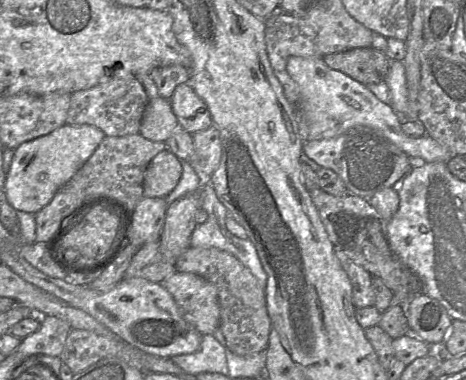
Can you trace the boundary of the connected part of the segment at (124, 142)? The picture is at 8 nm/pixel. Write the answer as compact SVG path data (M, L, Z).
M140 133L126 136L105 136L92 156L54 195L49 204L35 214L36 242L45 242L56 232L66 218L86 205L108 200L123 206L133 214L144 197L143 180L151 160L166 149L165 142L153 142Z

